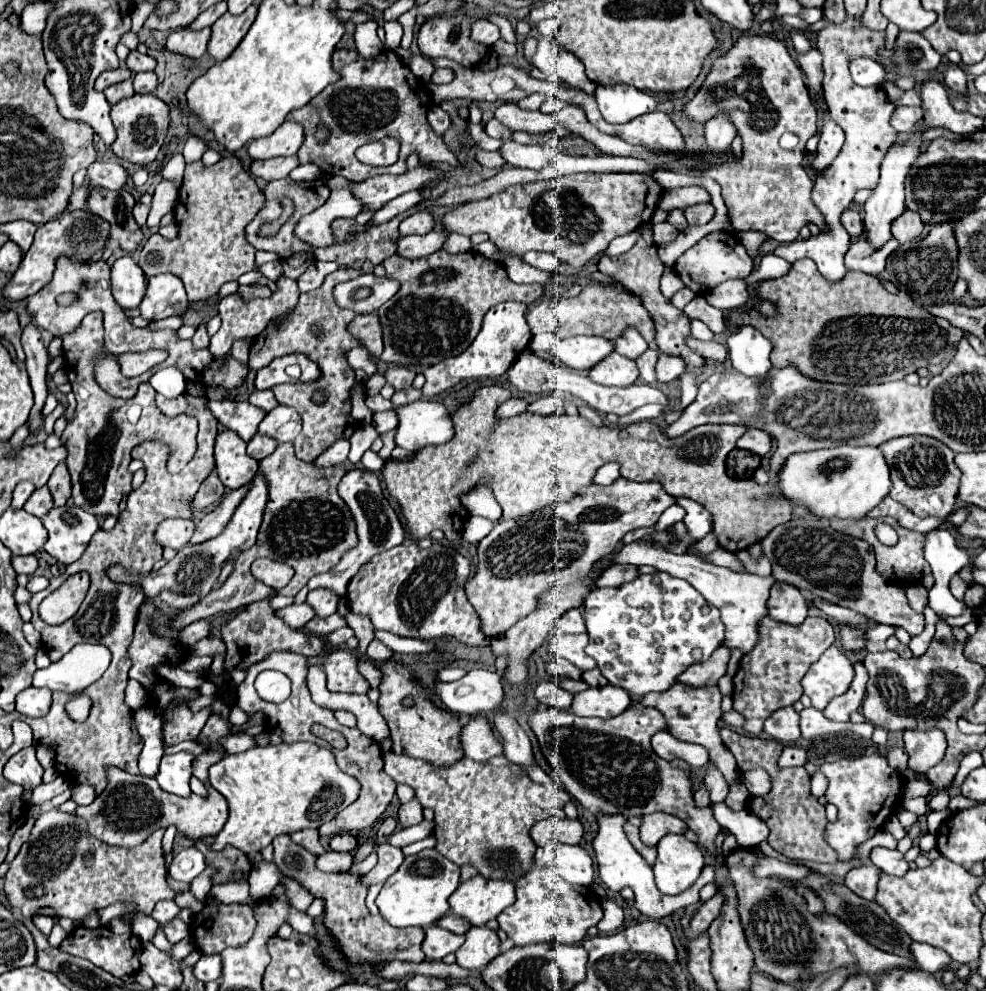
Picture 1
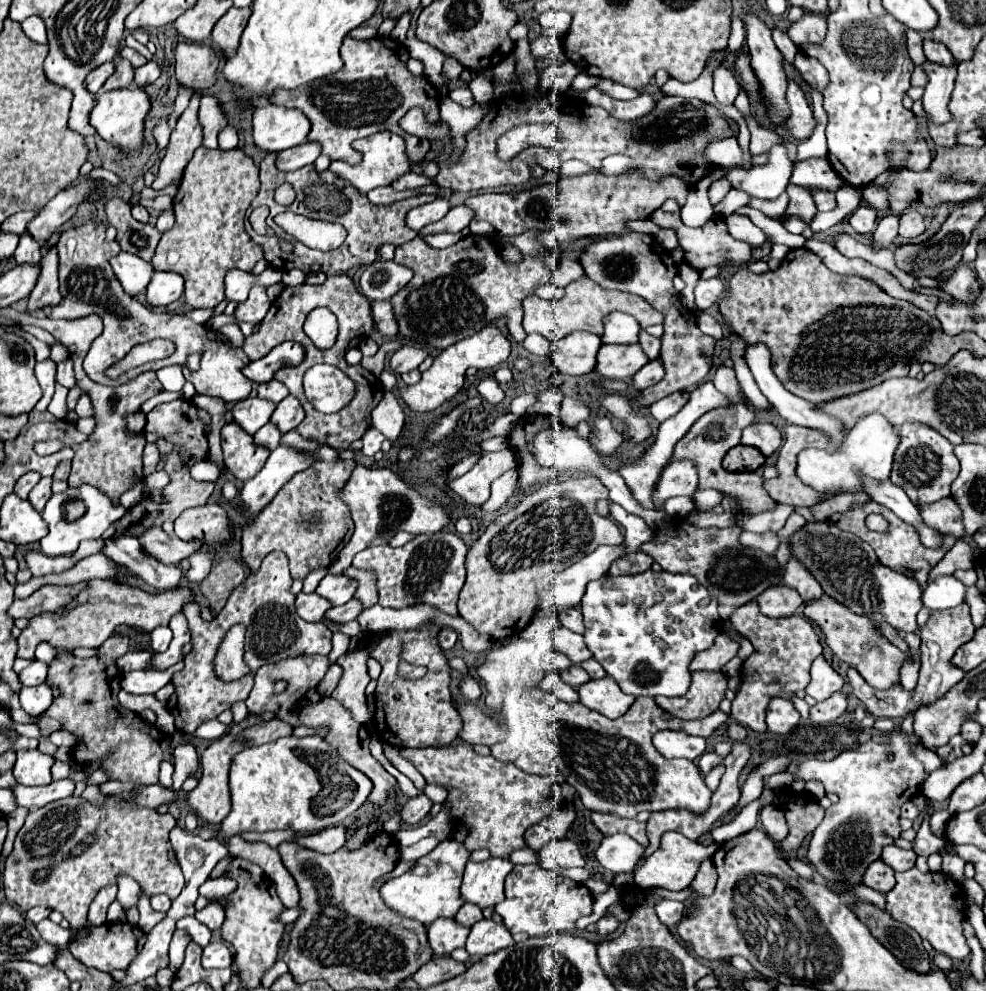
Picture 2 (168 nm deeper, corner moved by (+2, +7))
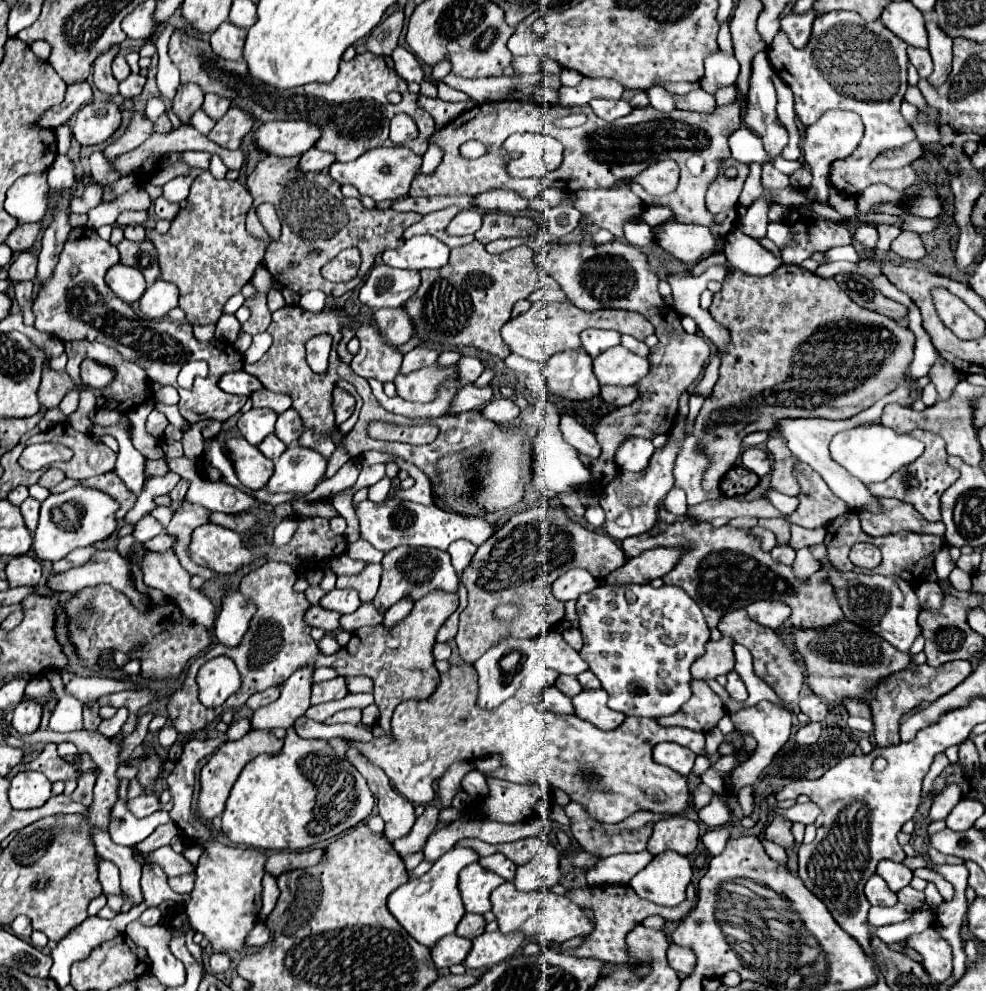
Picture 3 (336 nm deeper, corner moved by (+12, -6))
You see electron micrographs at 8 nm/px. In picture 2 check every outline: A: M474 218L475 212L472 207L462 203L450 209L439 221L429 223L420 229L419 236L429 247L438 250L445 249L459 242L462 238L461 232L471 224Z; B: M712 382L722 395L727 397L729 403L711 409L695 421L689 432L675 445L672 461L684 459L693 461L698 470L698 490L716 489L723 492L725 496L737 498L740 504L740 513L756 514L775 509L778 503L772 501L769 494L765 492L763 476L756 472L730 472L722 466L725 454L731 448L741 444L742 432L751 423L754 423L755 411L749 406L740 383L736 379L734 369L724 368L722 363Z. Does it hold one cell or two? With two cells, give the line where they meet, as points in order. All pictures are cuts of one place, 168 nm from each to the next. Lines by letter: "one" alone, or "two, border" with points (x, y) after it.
A: two, border (460, 232), (432, 232), (421, 237)
B: one

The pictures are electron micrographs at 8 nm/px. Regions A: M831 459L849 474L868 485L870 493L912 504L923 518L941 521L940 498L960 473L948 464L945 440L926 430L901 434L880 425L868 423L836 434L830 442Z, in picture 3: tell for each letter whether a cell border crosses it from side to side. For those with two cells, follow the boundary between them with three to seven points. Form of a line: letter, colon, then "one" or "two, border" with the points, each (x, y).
A: two, border (909, 434), (923, 444), (920, 454), (903, 467), (896, 469), (886, 479), (868, 485)

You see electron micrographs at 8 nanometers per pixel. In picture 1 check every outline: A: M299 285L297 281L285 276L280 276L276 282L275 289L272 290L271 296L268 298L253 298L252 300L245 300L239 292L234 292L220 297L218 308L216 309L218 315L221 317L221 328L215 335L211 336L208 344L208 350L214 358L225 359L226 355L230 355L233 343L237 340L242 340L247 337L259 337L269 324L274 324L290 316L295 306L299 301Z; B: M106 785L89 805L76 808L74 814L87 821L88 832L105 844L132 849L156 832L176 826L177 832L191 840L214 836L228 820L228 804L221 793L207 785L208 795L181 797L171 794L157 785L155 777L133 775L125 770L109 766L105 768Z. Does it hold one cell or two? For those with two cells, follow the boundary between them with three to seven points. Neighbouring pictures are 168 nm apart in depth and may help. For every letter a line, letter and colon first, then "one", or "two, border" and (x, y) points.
A: one
B: one

